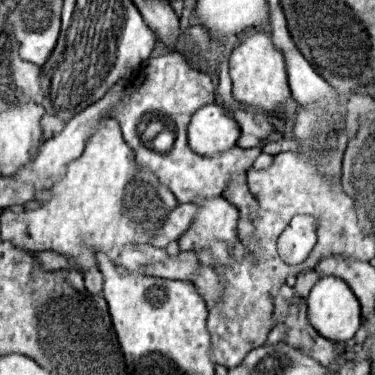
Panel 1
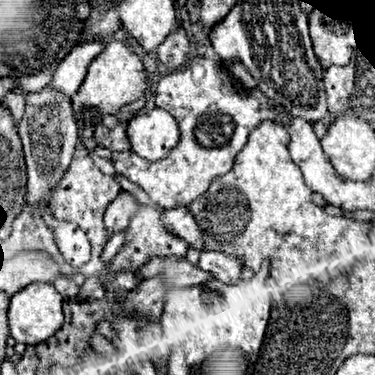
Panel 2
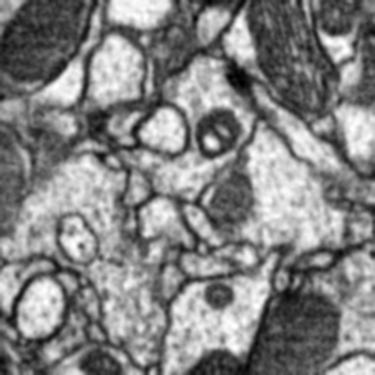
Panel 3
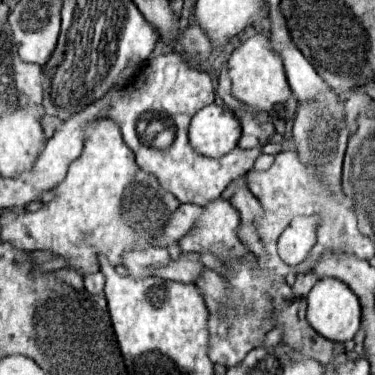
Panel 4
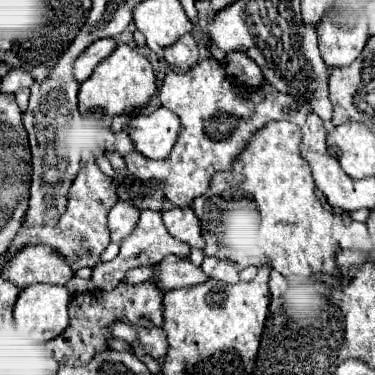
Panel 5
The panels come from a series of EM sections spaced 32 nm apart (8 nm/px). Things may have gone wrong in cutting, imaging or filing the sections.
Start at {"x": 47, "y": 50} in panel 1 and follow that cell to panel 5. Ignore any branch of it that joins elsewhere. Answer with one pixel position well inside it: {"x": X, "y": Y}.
{"x": 342, "y": 36}

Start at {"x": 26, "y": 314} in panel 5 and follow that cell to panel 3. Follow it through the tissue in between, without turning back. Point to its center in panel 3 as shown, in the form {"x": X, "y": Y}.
{"x": 40, "y": 312}

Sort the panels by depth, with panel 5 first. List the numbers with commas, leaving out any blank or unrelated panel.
5, 2, 4, 1, 3

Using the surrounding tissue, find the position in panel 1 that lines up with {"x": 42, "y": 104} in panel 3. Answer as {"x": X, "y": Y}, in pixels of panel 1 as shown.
{"x": 332, "y": 104}

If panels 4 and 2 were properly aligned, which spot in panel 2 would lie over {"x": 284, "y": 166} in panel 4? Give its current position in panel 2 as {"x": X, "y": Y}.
{"x": 85, "y": 169}

